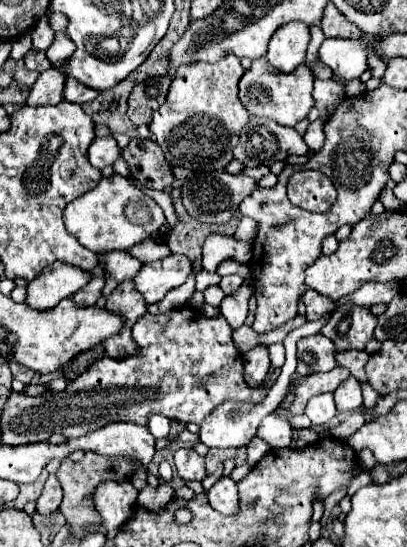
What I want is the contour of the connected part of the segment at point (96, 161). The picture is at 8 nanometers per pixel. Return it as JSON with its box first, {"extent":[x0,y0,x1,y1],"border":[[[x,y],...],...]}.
{"extent":[88,137,120,169],"border":[[[96,137],[88,149],[88,159],[96,169],[104,169],[112,165],[120,155],[120,147],[114,137]]]}

